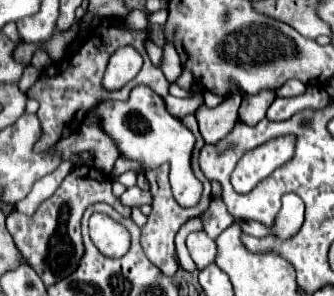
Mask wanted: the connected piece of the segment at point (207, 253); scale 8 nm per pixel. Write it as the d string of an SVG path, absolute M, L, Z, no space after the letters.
M204 230L192 232L192 234L186 238L186 244L188 244L190 256L192 256L192 260L196 262L198 270L202 270L202 268L206 268L208 264L214 262L214 256L216 256L216 244L214 244L212 238L206 236Z

